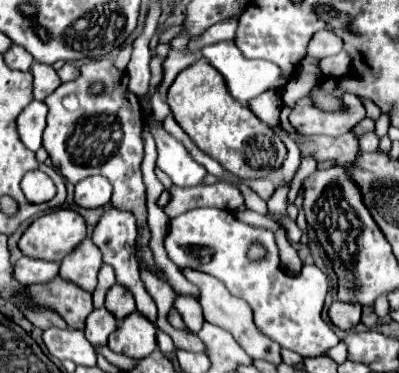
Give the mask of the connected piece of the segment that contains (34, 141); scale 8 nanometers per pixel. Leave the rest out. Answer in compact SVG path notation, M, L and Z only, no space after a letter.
M32 101L16 119L20 141L30 151L38 151L42 147L42 131L46 127L46 113L48 109L42 101Z

